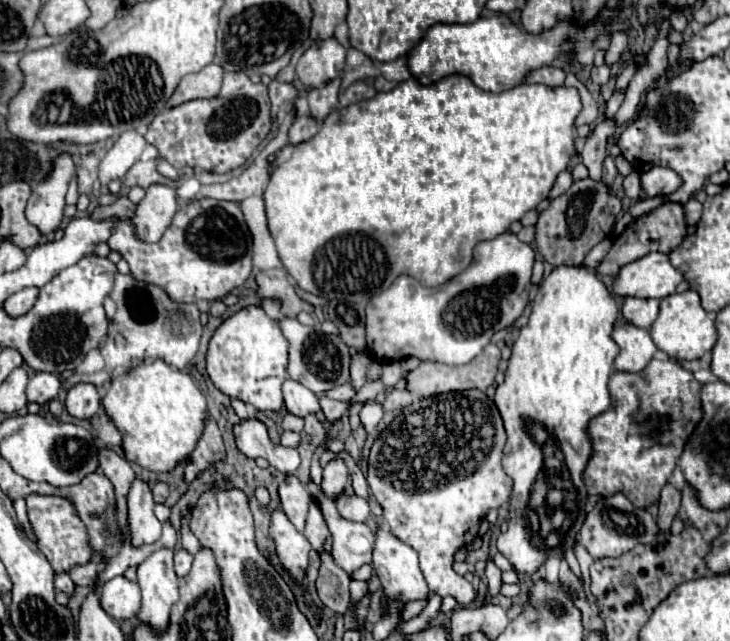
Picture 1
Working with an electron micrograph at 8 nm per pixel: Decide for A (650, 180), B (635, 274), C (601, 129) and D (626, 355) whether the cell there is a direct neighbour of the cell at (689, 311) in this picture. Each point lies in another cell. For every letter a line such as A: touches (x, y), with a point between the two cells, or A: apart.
A: apart
B: touches (667, 295)
C: apart
D: touches (653, 341)

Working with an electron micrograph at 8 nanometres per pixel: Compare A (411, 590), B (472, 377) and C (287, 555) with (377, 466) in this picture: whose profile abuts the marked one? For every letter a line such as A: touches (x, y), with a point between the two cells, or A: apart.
A: touches (417, 556)
B: touches (449, 391)
C: apart

